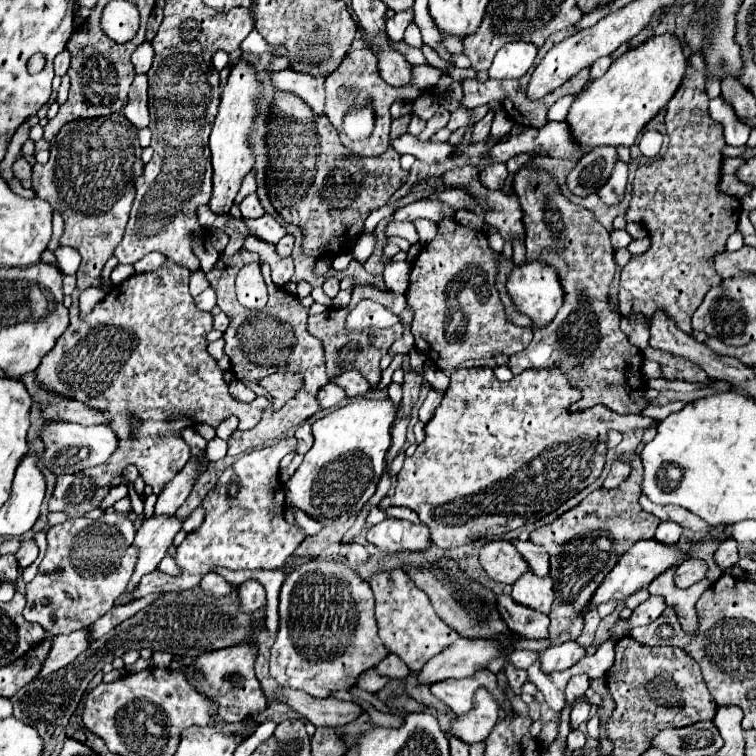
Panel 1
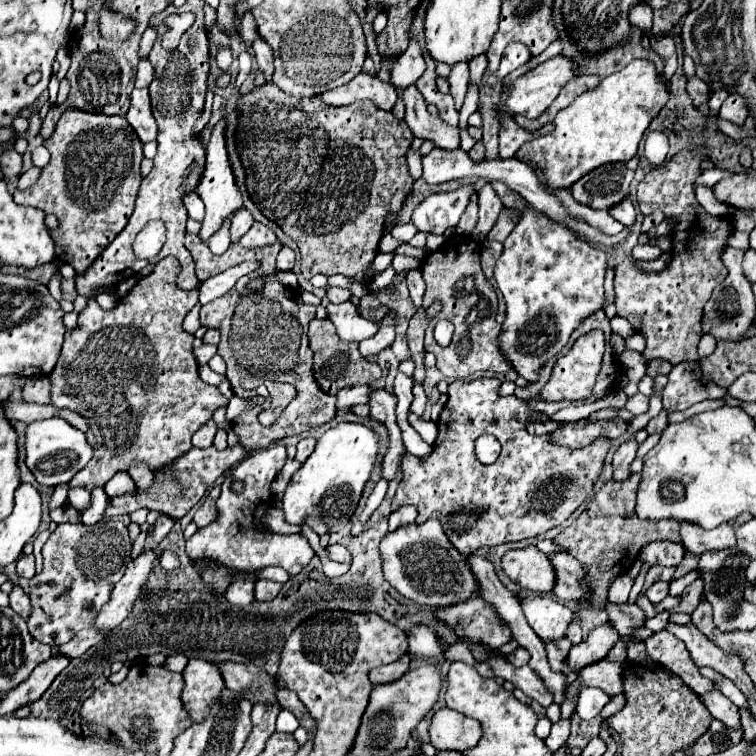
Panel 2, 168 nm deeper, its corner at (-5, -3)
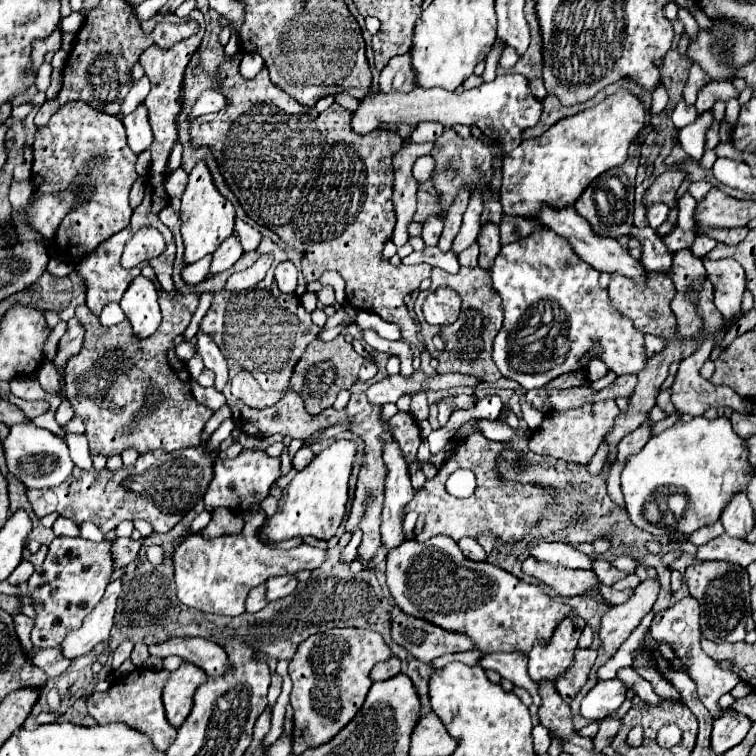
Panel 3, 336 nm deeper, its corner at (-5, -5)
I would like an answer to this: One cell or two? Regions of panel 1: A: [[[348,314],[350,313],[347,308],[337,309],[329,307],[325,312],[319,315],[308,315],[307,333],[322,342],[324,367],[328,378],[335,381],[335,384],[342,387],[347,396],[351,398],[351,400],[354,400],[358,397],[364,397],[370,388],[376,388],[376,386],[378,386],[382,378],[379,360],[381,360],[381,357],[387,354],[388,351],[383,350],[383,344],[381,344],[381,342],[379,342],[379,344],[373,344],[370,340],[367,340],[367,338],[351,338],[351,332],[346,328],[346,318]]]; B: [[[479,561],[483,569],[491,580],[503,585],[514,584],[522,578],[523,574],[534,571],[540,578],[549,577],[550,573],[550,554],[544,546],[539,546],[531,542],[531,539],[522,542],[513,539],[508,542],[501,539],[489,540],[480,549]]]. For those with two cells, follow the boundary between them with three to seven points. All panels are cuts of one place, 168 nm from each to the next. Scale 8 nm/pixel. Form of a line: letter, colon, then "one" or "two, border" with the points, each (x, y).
A: two, border (333, 380), (341, 372), (355, 369), (371, 387)
B: two, border (512, 541), (511, 543), (532, 570)

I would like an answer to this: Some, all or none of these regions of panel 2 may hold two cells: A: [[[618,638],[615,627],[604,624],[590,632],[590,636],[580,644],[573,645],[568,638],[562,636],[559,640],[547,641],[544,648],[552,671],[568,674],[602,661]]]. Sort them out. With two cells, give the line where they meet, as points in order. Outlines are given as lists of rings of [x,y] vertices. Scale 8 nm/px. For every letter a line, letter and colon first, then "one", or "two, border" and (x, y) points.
A: two, border (573, 645), (564, 660), (564, 663), (572, 670)

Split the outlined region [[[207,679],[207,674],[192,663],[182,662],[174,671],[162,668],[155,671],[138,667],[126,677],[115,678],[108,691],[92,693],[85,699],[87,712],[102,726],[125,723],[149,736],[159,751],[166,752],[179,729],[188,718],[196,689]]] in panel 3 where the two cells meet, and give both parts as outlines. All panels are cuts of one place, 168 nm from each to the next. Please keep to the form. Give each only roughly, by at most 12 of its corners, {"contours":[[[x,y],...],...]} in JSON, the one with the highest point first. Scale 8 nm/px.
{"contours":[[[182,662],[162,691],[167,721],[179,729],[194,693],[206,679],[200,667]],[[138,667],[85,699],[102,726],[125,723],[166,752],[177,729],[162,691],[170,672]]]}

